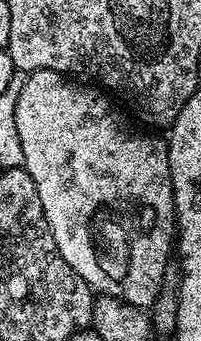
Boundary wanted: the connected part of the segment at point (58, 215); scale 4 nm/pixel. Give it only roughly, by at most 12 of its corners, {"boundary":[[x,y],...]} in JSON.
{"boundary":[[27,74],[22,168],[96,294],[153,305],[177,237],[167,142]]}

